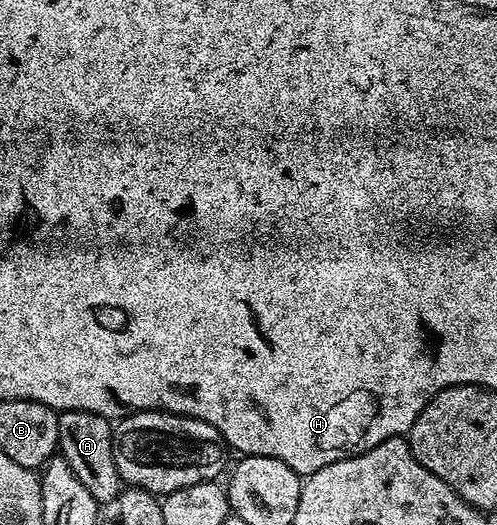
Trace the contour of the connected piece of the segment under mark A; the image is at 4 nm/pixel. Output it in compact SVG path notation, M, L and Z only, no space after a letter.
M85 410L59 413L59 447L65 462L81 478L81 486L93 494L100 506L114 505L119 499L121 481L117 462L115 461L115 434L112 421L101 414L93 414Z

